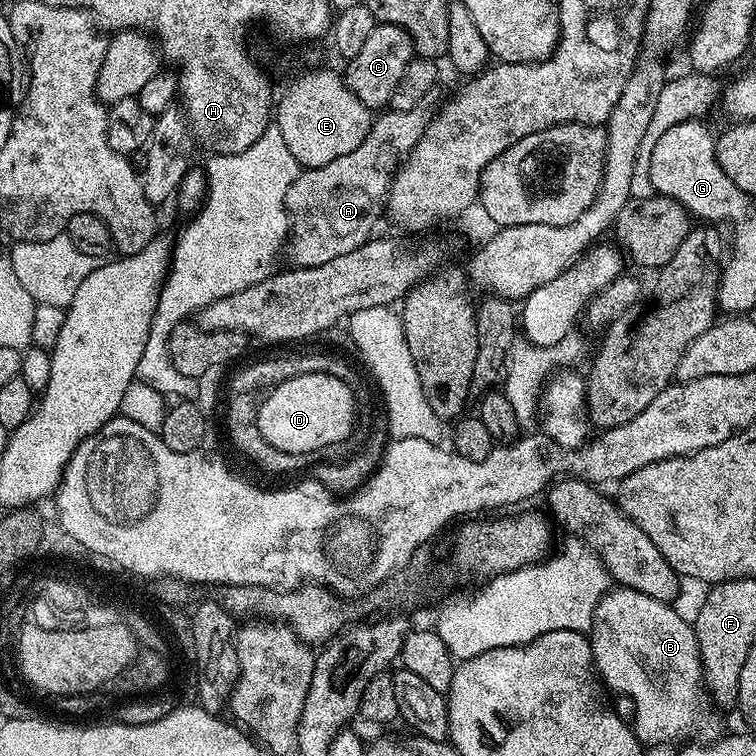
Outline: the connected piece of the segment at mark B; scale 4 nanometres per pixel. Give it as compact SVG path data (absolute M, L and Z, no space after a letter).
M619 586L613 587L600 599L596 612L592 616L592 627L590 629L590 639L592 642L592 663L595 664L597 673L609 689L612 688L620 696L629 696L632 700L632 716L634 717L634 731L641 744L651 746L651 744L672 744L675 740L679 742L711 742L721 735L720 720L711 712L710 697L704 686L704 671L700 661L700 651L698 650L698 638L695 627L688 624L675 612L672 604L663 604L638 590L630 590Z

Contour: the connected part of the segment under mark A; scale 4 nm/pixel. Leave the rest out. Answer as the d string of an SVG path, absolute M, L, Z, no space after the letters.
M435 95L422 98L422 102L414 106L414 110L381 111L373 119L371 132L356 149L321 168L301 171L300 177L290 186L284 203L290 221L290 239L286 248L289 253L292 251L291 263L295 267L317 268L334 258L342 258L342 254L350 254L350 250L358 250L358 246L367 244L373 239L375 232L372 231L380 220L380 212L382 216L382 209L385 207L388 191L392 189L392 178L396 174L396 169L400 167L405 155L414 150L414 146L428 128L437 107L436 99Z

